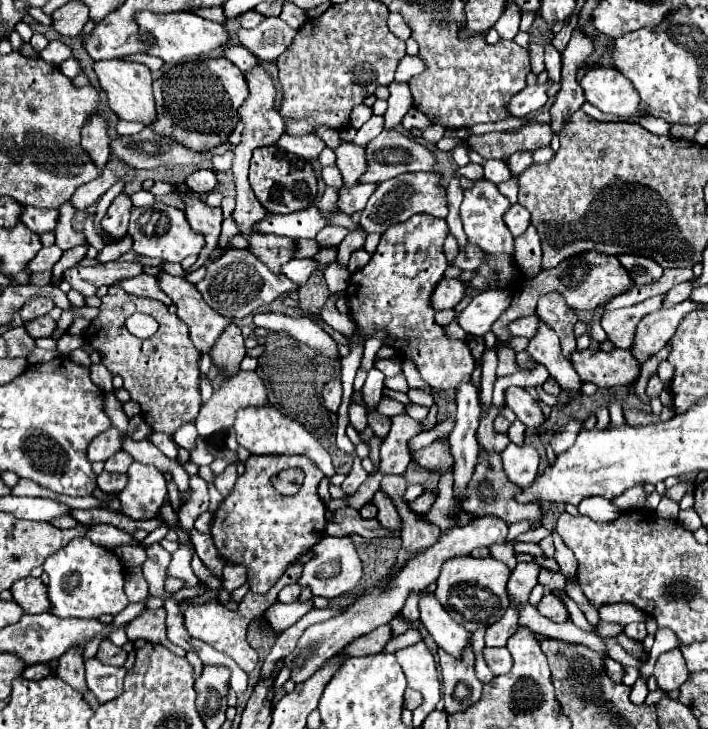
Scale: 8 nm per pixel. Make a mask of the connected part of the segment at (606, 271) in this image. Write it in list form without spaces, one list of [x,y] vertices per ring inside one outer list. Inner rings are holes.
[[[581,253],[577,257],[571,257],[569,261],[563,261],[561,265],[557,265],[555,269],[547,269],[547,271],[541,271],[537,277],[533,279],[527,279],[527,287],[519,287],[513,295],[513,301],[511,301],[511,307],[501,313],[501,317],[493,323],[493,333],[497,337],[497,341],[501,343],[497,347],[497,359],[499,359],[499,365],[497,365],[497,377],[503,377],[503,375],[511,375],[517,371],[517,365],[515,365],[515,351],[509,349],[509,341],[513,339],[513,335],[507,331],[507,325],[513,321],[513,319],[519,319],[519,317],[525,317],[529,313],[533,313],[535,305],[537,305],[537,297],[545,295],[545,293],[551,293],[551,291],[557,291],[565,297],[567,305],[571,309],[579,309],[579,311],[591,311],[603,303],[607,303],[609,299],[629,291],[629,287],[633,285],[629,273],[623,269],[623,265],[617,261],[617,257],[613,255],[605,255],[605,253]]]

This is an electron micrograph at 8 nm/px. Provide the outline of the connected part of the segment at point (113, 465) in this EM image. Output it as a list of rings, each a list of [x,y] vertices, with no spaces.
[[[119,451],[119,453],[115,453],[113,457],[109,457],[105,461],[105,471],[109,471],[109,473],[127,473],[131,463],[133,463],[133,459],[129,457],[129,453]]]

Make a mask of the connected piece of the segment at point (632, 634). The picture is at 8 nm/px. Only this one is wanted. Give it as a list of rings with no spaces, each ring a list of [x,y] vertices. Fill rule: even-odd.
[[[629,623],[629,625],[625,627],[625,635],[627,635],[629,639],[633,639],[633,641],[643,641],[645,635],[647,635],[645,623]]]

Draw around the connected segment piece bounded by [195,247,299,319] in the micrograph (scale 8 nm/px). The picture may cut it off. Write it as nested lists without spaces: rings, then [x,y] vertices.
[[[229,249],[221,259],[207,265],[207,277],[195,285],[205,303],[217,313],[229,319],[241,319],[253,315],[259,307],[273,303],[279,295],[297,291],[299,285],[281,273],[273,273],[263,261],[259,261],[251,251]]]

